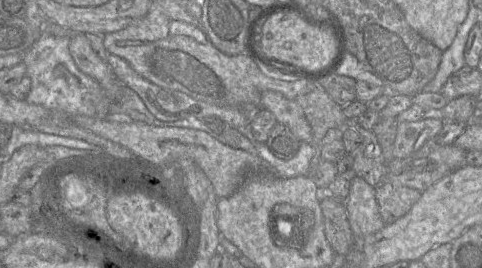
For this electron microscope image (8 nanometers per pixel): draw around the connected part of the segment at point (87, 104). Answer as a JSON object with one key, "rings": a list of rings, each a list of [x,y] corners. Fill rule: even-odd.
{"rings":[[[43,31],[39,39],[25,51],[22,62],[26,65],[26,76],[31,79],[31,90],[26,98],[28,103],[41,105],[68,116],[85,115],[114,122],[143,122],[160,127],[202,130],[229,147],[256,153],[255,141],[251,141],[245,134],[230,125],[225,125],[221,132],[215,132],[202,119],[192,117],[167,122],[157,119],[138,94],[125,85],[121,86],[119,98],[110,98],[95,79],[77,67],[69,51],[69,41],[69,37],[56,37]],[[58,64],[66,66],[67,73],[64,76],[54,76],[54,69]]]}

